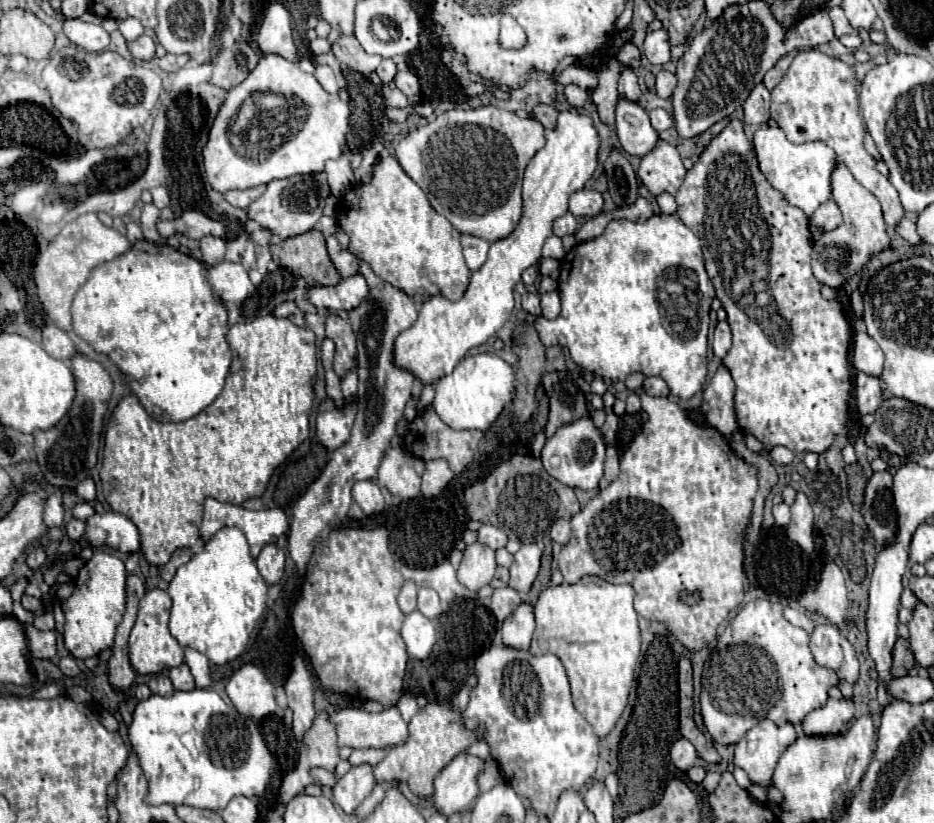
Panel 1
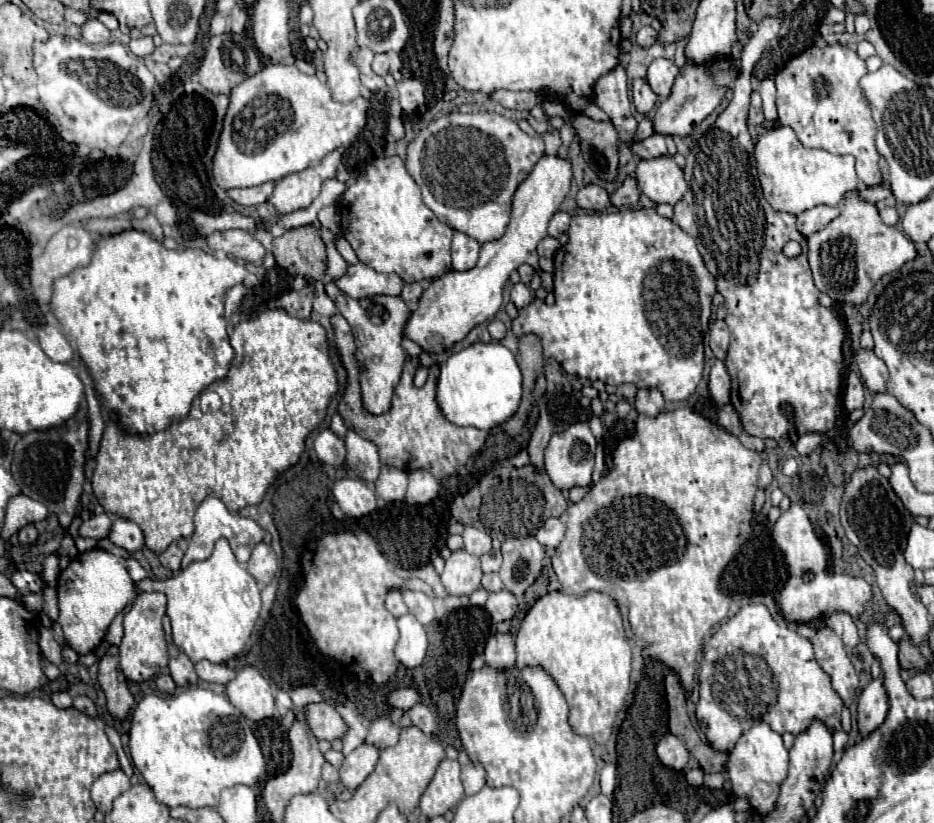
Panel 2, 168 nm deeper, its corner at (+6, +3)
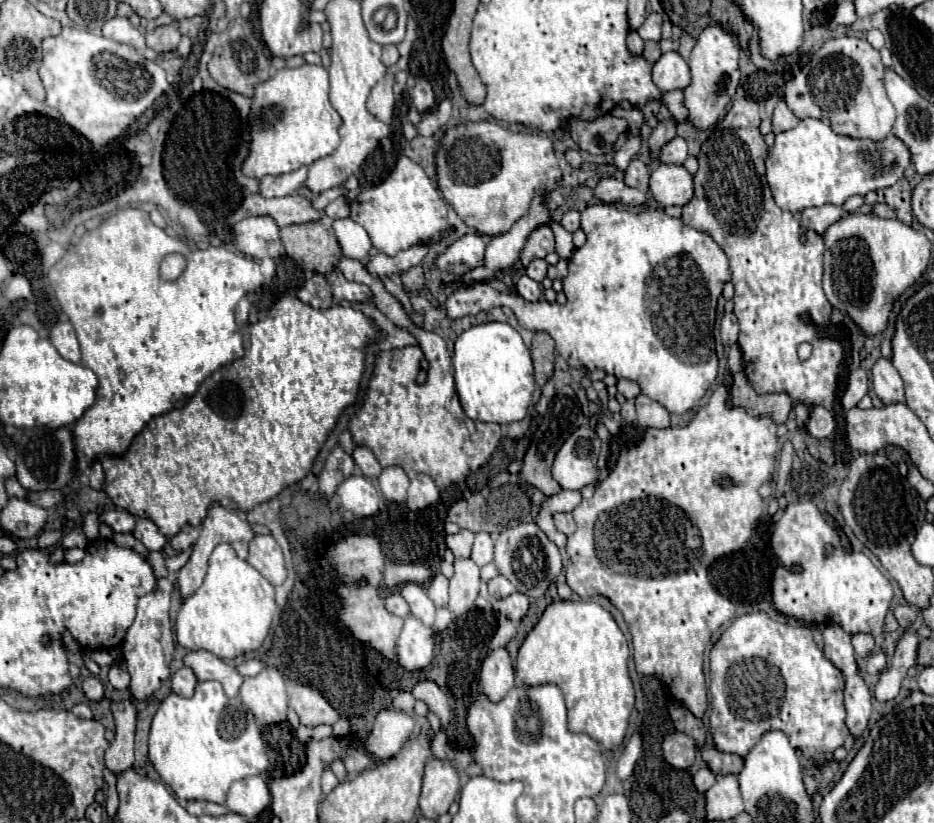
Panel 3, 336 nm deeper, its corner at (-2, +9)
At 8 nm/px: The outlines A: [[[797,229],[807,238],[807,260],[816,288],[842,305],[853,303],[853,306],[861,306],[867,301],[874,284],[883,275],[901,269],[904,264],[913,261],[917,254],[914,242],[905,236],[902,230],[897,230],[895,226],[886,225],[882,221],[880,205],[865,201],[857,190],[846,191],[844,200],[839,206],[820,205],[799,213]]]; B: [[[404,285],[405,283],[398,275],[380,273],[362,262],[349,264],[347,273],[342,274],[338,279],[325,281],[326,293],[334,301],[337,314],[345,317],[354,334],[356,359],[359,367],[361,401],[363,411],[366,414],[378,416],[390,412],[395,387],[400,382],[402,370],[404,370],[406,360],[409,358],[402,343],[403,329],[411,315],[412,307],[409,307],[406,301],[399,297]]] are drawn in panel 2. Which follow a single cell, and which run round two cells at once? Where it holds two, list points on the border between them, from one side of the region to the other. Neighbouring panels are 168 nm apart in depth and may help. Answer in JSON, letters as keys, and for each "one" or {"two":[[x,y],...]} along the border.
{"A":{"two":[[840,205],[840,212],[837,217],[807,238]]},"B":{"two":[[333,281],[351,298],[365,298],[376,294],[398,296]]}}

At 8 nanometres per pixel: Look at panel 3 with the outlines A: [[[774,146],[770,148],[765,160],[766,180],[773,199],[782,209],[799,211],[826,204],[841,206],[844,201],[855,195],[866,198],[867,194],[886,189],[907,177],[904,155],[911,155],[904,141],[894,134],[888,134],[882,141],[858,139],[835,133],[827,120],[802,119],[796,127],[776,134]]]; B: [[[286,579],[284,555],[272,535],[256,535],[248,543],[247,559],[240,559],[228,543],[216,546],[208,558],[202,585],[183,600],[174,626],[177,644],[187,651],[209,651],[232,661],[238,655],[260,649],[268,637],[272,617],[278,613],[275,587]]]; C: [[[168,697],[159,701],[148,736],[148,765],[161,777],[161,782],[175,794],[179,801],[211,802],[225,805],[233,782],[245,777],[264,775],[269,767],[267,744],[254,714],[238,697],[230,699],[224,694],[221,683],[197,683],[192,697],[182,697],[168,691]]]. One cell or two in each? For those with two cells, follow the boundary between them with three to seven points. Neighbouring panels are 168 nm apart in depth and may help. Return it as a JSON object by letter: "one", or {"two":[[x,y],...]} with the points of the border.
{"A":"one","B":{"two":[[244,560],[269,582],[277,585]]},"C":"one"}

